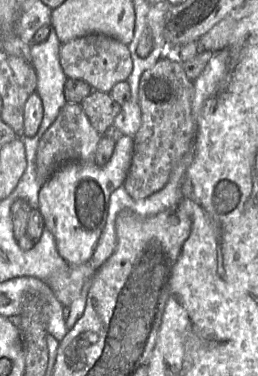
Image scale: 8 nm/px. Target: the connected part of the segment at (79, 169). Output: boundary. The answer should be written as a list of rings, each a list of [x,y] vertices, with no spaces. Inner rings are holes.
[[[123,135],[117,142],[113,154],[108,163],[98,166],[94,161],[73,161],[62,165],[45,182],[42,183],[38,194],[39,211],[41,212],[45,227],[55,238],[59,255],[70,265],[79,266],[89,262],[95,247],[105,227],[110,195],[124,184],[130,169],[133,155],[134,138]]]

